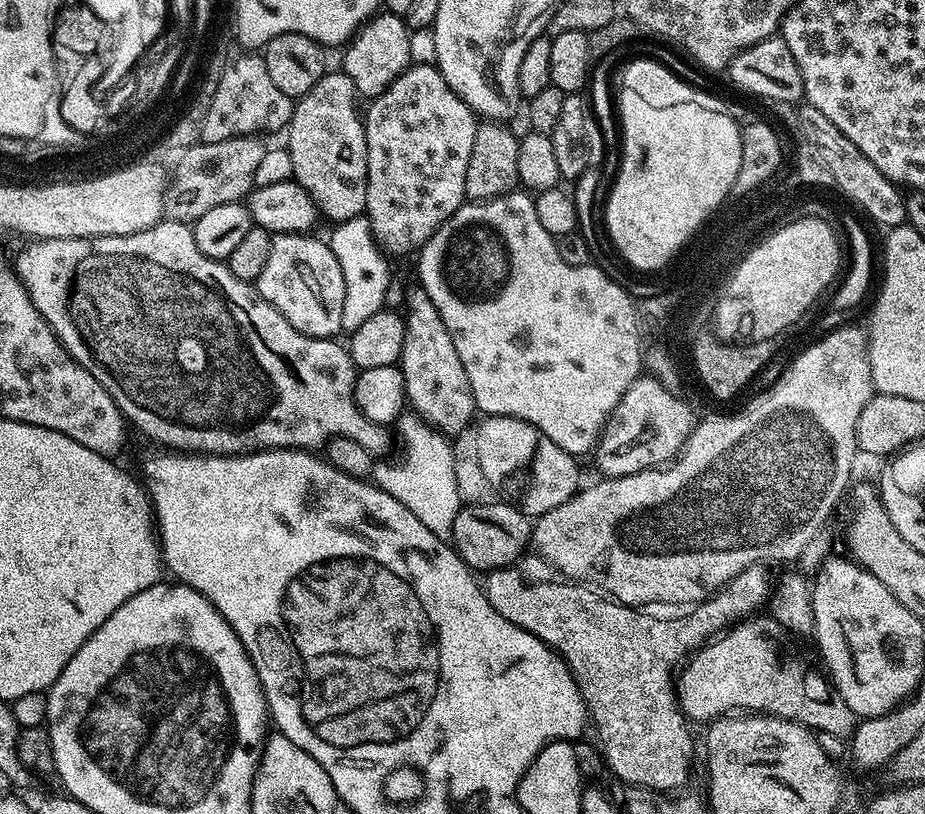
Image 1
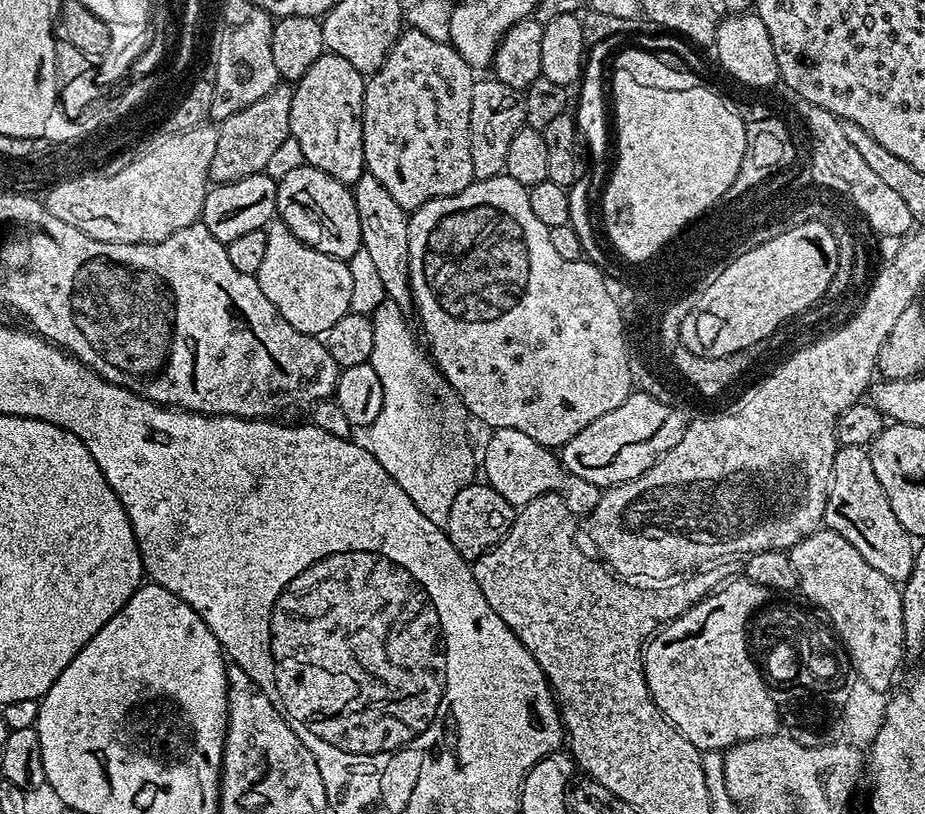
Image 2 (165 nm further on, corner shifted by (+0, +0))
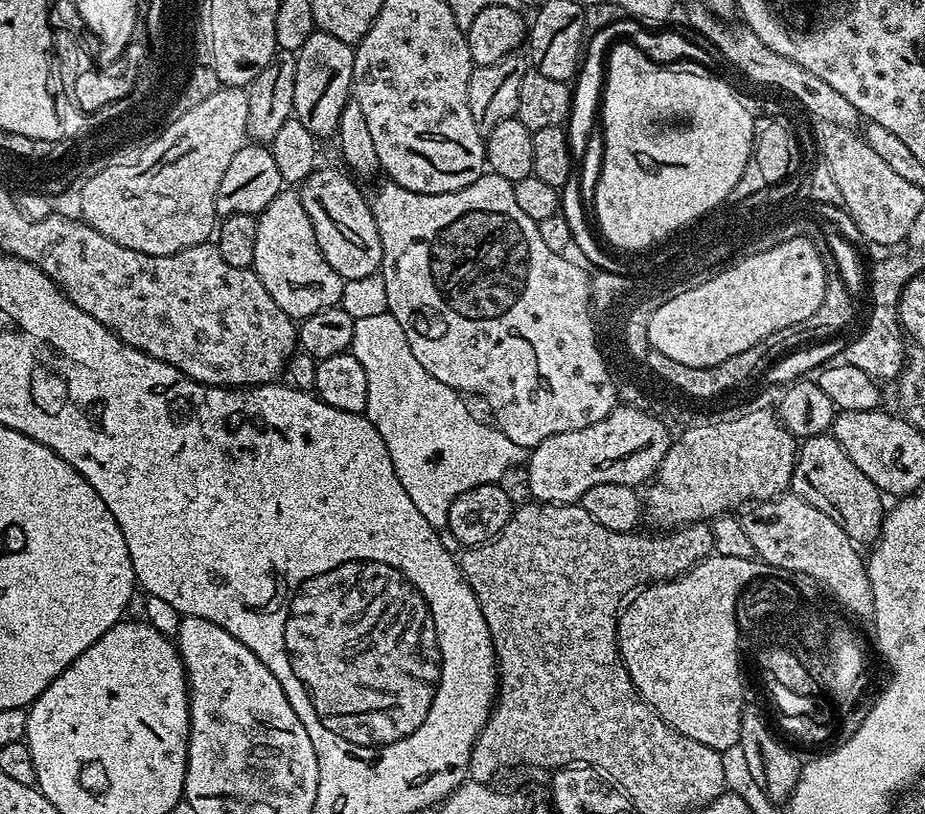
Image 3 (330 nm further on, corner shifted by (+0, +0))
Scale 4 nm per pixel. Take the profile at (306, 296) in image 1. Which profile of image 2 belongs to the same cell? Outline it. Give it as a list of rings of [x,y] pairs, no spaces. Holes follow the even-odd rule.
[[[279,219],[267,225],[266,254],[262,266],[256,271],[262,294],[274,302],[278,314],[307,336],[323,337],[325,332],[350,310],[353,279],[347,263],[304,244]]]

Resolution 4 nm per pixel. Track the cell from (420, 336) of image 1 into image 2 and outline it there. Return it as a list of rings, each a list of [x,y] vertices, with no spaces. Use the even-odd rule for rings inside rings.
[[[367,174],[358,178],[358,182],[352,188],[352,197],[358,206],[362,249],[370,254],[382,286],[385,287],[387,299],[393,300],[397,309],[411,309],[414,301],[410,286],[410,262],[408,261],[410,258],[408,249],[409,213],[402,206],[398,206],[394,198],[390,198],[386,186],[382,186],[378,178]]]

